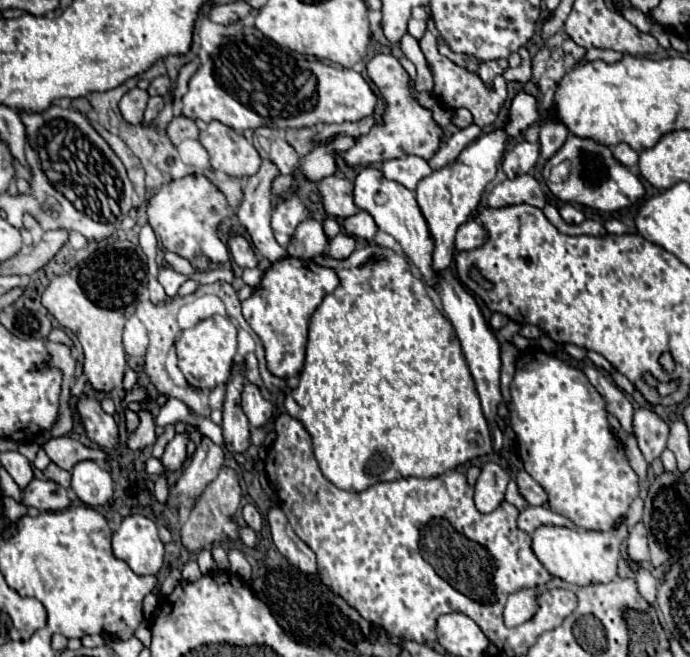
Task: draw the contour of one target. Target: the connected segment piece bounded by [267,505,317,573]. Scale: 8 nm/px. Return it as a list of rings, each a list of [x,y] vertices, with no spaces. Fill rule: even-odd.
[[[271,505],[267,521],[271,527],[273,543],[289,559],[289,563],[295,565],[297,569],[301,569],[303,573],[317,573],[313,551],[309,551],[309,547],[295,535],[285,513],[277,505]]]

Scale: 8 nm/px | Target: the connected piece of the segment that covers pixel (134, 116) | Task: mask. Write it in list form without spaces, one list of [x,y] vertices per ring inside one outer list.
[[[135,87],[131,91],[127,91],[123,95],[123,99],[119,101],[119,109],[121,109],[121,115],[127,123],[141,123],[143,121],[143,111],[147,107],[147,99],[149,99],[149,93]]]

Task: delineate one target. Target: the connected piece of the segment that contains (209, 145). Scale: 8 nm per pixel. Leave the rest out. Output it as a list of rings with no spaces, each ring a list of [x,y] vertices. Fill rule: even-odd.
[[[211,121],[205,131],[199,133],[201,145],[209,153],[211,167],[233,177],[249,177],[257,173],[261,157],[257,149],[231,127]]]

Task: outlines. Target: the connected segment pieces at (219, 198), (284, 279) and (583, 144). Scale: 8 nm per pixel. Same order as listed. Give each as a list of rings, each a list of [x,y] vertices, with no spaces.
[[[193,173],[161,185],[147,201],[147,217],[157,239],[169,251],[185,257],[207,257],[211,263],[223,265],[229,261],[229,249],[219,239],[219,225],[227,217],[229,205],[219,187],[205,175]]]
[[[285,257],[273,263],[265,271],[253,295],[241,303],[243,317],[263,341],[267,369],[271,371],[271,375],[281,379],[297,377],[301,373],[305,361],[305,345],[307,345],[307,323],[313,311],[317,309],[317,305],[323,301],[323,297],[339,285],[337,273],[333,269],[315,265],[315,271],[311,271],[307,267],[309,263],[313,261],[295,259],[295,257]]]
[[[569,135],[565,145],[547,161],[545,165],[545,181],[549,179],[549,169],[557,163],[561,163],[563,159],[573,159],[575,165],[571,169],[571,175],[567,179],[567,183],[547,183],[547,187],[551,189],[551,193],[565,201],[565,203],[581,203],[585,207],[591,209],[599,209],[599,211],[617,211],[623,207],[629,207],[633,203],[637,203],[643,195],[645,189],[641,185],[641,181],[637,179],[635,173],[631,173],[627,167],[621,167],[621,163],[617,163],[617,159],[613,159],[613,153],[609,147],[591,141],[591,139],[581,139],[575,135]]]

